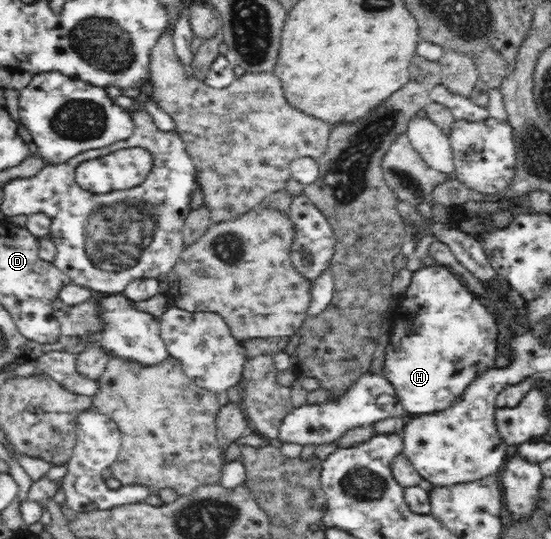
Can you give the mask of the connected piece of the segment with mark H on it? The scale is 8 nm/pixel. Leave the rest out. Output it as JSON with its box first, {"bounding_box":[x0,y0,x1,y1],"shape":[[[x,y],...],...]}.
{"bounding_box":[381,264,500,416],"shape":[[[432,264],[416,269],[408,287],[397,298],[402,304],[396,306],[392,313],[392,337],[386,347],[386,361],[381,377],[390,381],[409,416],[445,411],[464,395],[475,380],[496,368],[500,339],[498,321],[487,303],[462,284],[445,266]]]}

